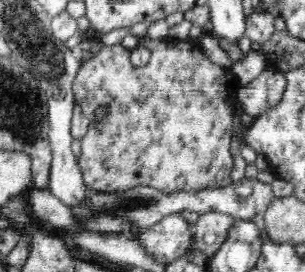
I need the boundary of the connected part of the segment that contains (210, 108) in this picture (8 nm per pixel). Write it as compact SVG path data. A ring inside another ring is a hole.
M147 35L139 38L137 46L145 47L151 52L149 62L145 67L135 67L129 60L130 50L122 48L121 45L113 45L113 59L107 61L107 49L103 46L100 51L88 59L82 61L82 66L74 80L72 91L77 106L87 118L93 116L93 111L97 107L107 107L109 113L105 115L103 121L92 121L89 125L87 135L81 139L81 153L79 153L78 164L82 171L82 178L89 190L100 191L101 193L111 193L111 191L127 191L131 187L154 187L163 193L175 193L177 191L199 191L201 189L217 189L217 187L227 187L231 185L231 170L233 169L233 157L230 153L231 145L231 119L237 111L233 109L237 97L229 97L229 81L235 79L229 71L213 63L201 50L197 39L188 37L187 39L165 37L162 40L152 40Z

